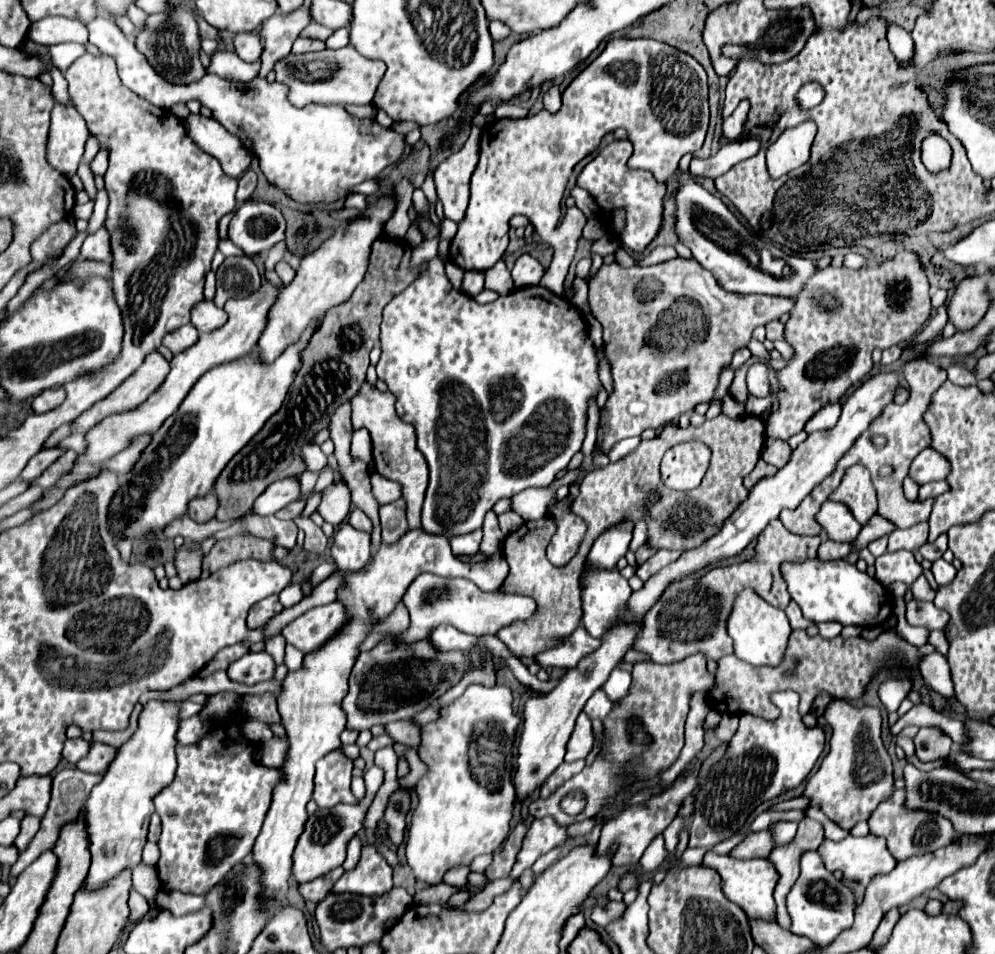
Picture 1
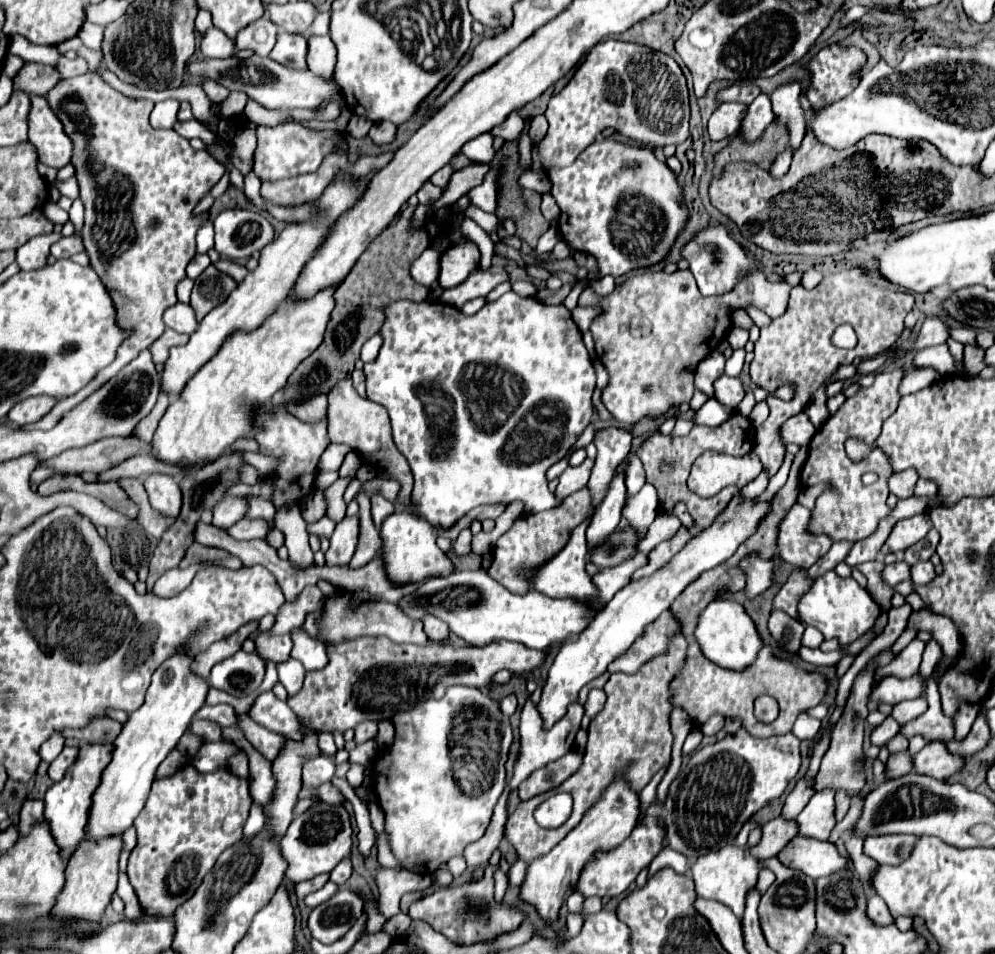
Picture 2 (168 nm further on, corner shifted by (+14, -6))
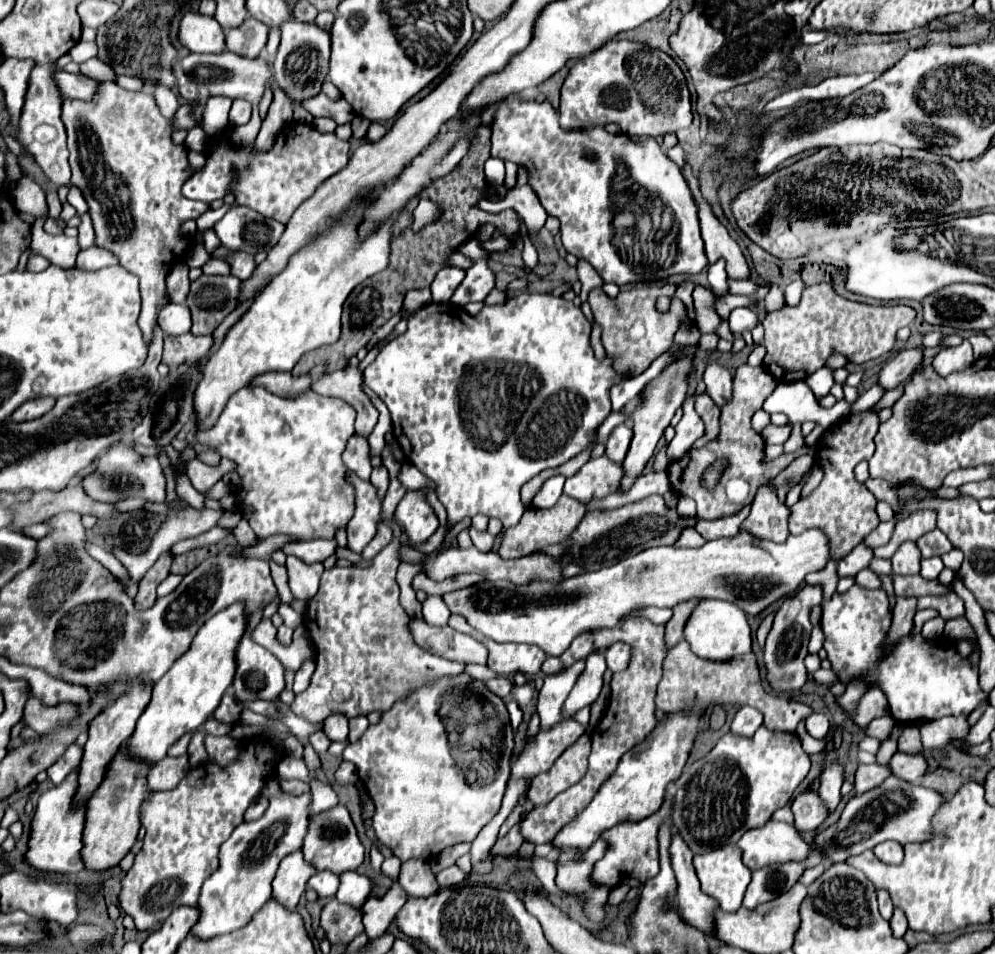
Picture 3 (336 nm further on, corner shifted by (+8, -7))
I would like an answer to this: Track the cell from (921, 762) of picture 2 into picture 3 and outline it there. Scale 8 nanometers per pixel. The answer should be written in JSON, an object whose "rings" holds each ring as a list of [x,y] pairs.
{"rings":[[[895,753],[893,759],[889,761],[889,765],[891,765],[891,771],[895,777],[905,779],[915,785],[921,783],[921,779],[929,767],[923,755],[905,755],[905,753]]]}

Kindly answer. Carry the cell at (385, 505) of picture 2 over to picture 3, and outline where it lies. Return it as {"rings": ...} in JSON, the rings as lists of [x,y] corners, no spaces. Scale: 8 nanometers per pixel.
{"rings":[[[383,465],[375,467],[373,473],[371,473],[371,483],[377,487],[379,499],[383,499],[385,493],[387,493],[387,487],[389,487],[389,471]]]}

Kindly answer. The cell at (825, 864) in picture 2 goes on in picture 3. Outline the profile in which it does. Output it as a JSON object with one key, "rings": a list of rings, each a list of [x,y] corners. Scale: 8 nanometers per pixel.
{"rings":[[[767,821],[763,827],[747,831],[739,839],[743,849],[743,863],[751,869],[761,869],[775,863],[805,861],[811,845],[789,823]]]}

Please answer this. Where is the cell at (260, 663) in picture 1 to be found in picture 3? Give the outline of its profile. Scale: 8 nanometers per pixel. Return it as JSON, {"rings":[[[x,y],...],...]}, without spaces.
{"rings":[[[253,615],[249,619],[247,629],[245,629],[245,635],[241,637],[239,647],[237,647],[237,655],[235,655],[237,671],[235,671],[235,679],[233,679],[233,689],[235,689],[235,697],[241,703],[251,703],[251,701],[257,701],[257,699],[277,699],[279,693],[285,689],[281,661],[271,651],[267,651],[259,643],[255,643],[253,637],[251,637],[251,631],[259,623],[259,619],[261,619],[259,615]]]}

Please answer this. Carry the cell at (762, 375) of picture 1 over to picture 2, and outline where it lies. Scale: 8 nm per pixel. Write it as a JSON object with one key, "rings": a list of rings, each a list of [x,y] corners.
{"rings":[[[721,376],[715,380],[713,388],[715,388],[713,398],[717,402],[721,402],[723,406],[729,406],[729,408],[735,408],[745,398],[745,390],[743,390],[743,384],[739,378]]]}

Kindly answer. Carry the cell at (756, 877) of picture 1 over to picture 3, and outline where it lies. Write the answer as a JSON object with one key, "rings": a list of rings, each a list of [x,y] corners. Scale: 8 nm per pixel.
{"rings":[[[727,845],[693,859],[701,889],[715,897],[723,911],[737,911],[743,893],[751,883],[751,869],[743,863],[743,851],[737,845]]]}

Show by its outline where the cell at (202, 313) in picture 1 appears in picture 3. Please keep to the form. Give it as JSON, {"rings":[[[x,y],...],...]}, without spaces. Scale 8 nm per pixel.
{"rings":[[[169,303],[159,313],[159,327],[165,335],[183,335],[191,329],[191,311],[185,305]]]}

